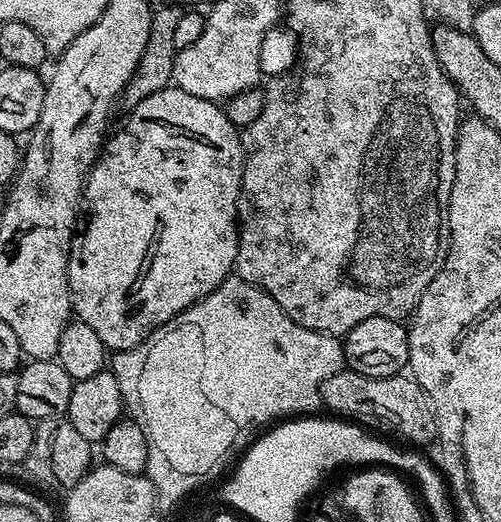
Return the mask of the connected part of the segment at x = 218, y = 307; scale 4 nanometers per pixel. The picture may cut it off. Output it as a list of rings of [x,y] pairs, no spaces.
[[[228,276],[216,290],[209,292],[209,296],[205,296],[200,302],[193,303],[185,312],[173,316],[173,320],[158,326],[141,344],[128,350],[118,351],[114,355],[109,369],[112,374],[117,376],[117,384],[121,384],[121,396],[126,413],[142,426],[147,437],[151,453],[151,458],[147,462],[147,470],[155,472],[159,462],[164,462],[175,466],[175,470],[183,470],[183,474],[195,474],[195,470],[199,470],[199,474],[203,474],[209,480],[215,480],[215,477],[227,465],[230,467],[246,451],[253,436],[258,435],[264,428],[270,427],[280,420],[290,419],[292,416],[307,416],[318,411],[315,409],[320,409],[321,406],[319,400],[321,384],[325,384],[325,380],[329,380],[329,376],[344,369],[344,366],[343,343],[336,335],[322,334],[297,324],[283,311],[281,304],[277,304],[277,300],[273,300],[273,296],[269,296],[262,288],[254,286],[252,282],[246,282],[241,277]]]

